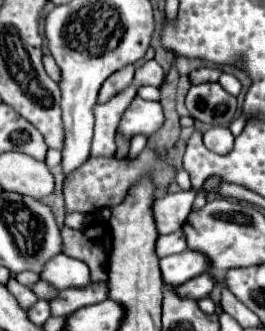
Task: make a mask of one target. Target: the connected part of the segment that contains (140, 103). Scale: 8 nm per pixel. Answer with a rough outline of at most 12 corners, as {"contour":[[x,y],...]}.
{"contour":[[135,97],[119,119],[117,133],[131,141],[163,125],[157,101]]}

